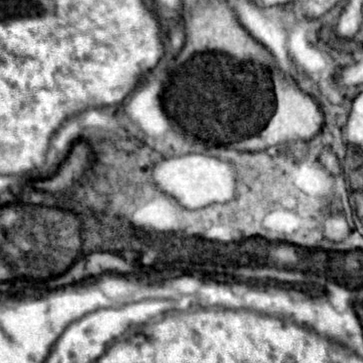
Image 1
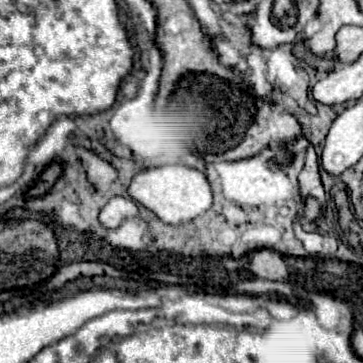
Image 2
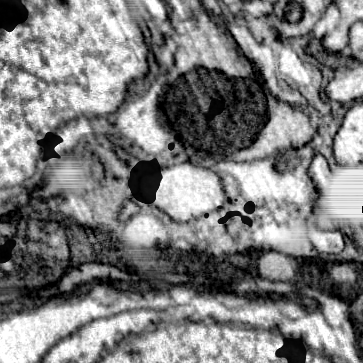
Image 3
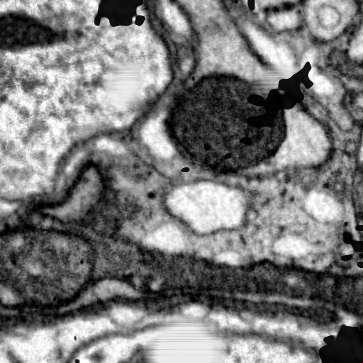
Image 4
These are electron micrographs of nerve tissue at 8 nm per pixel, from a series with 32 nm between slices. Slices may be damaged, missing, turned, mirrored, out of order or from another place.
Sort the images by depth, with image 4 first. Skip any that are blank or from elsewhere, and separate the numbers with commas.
4, 1, 3, 2

